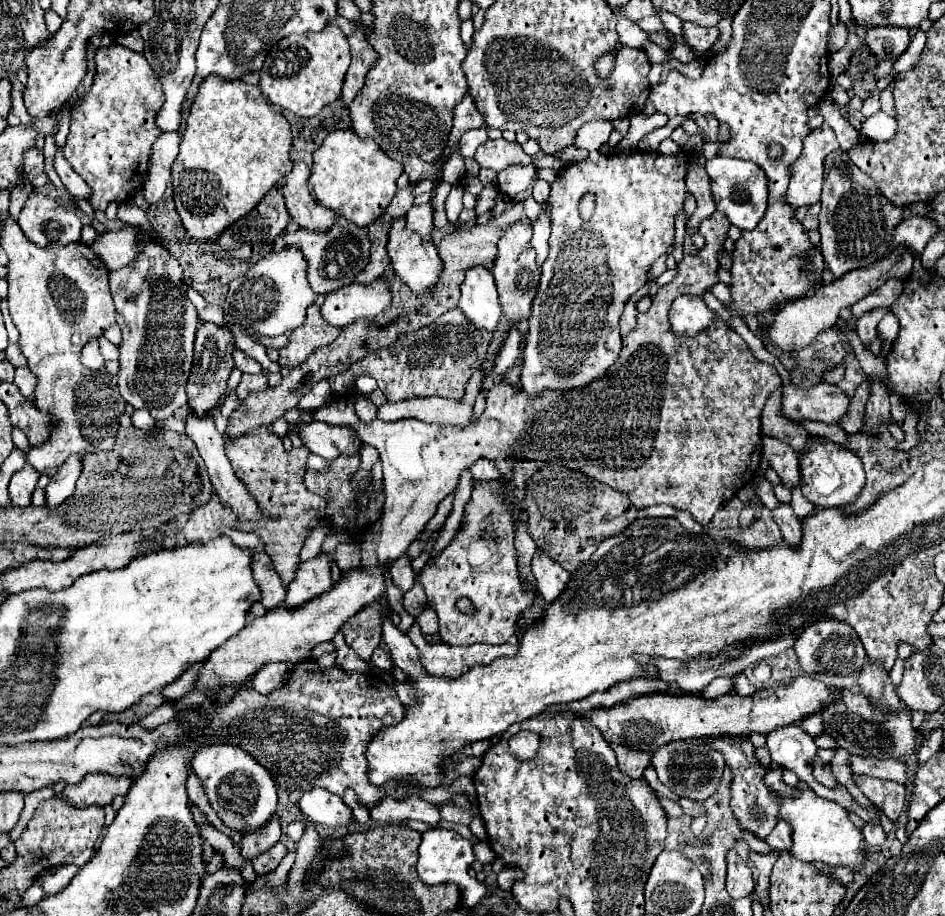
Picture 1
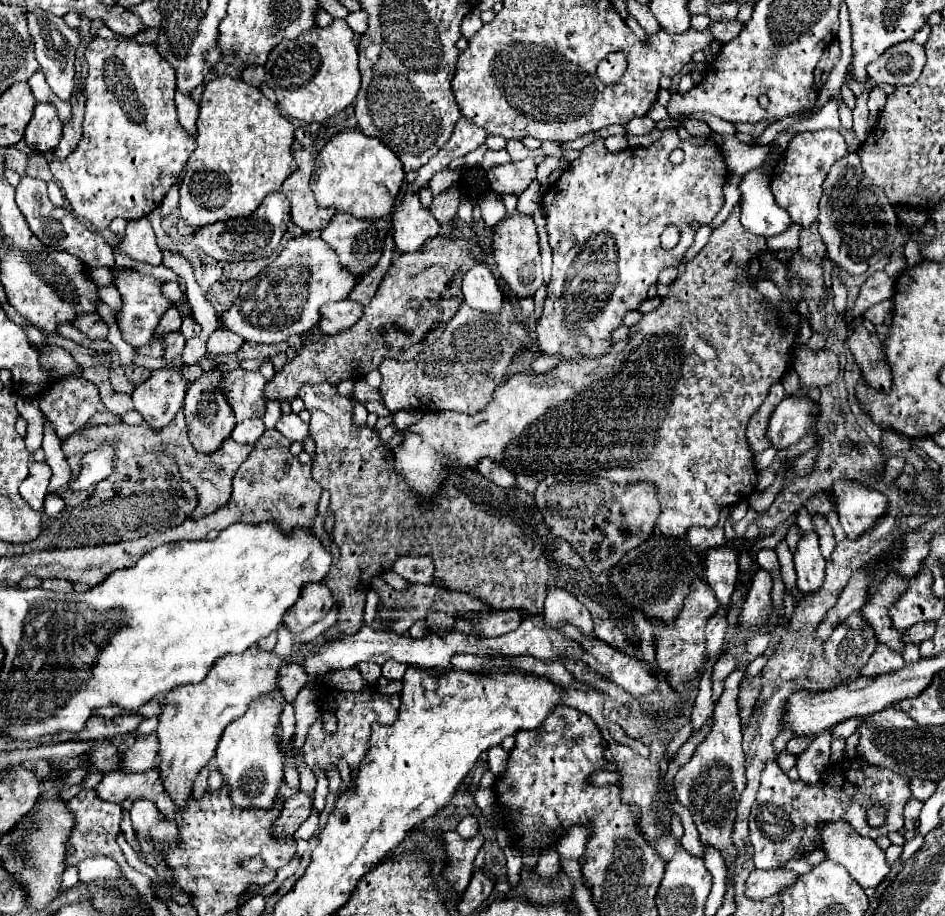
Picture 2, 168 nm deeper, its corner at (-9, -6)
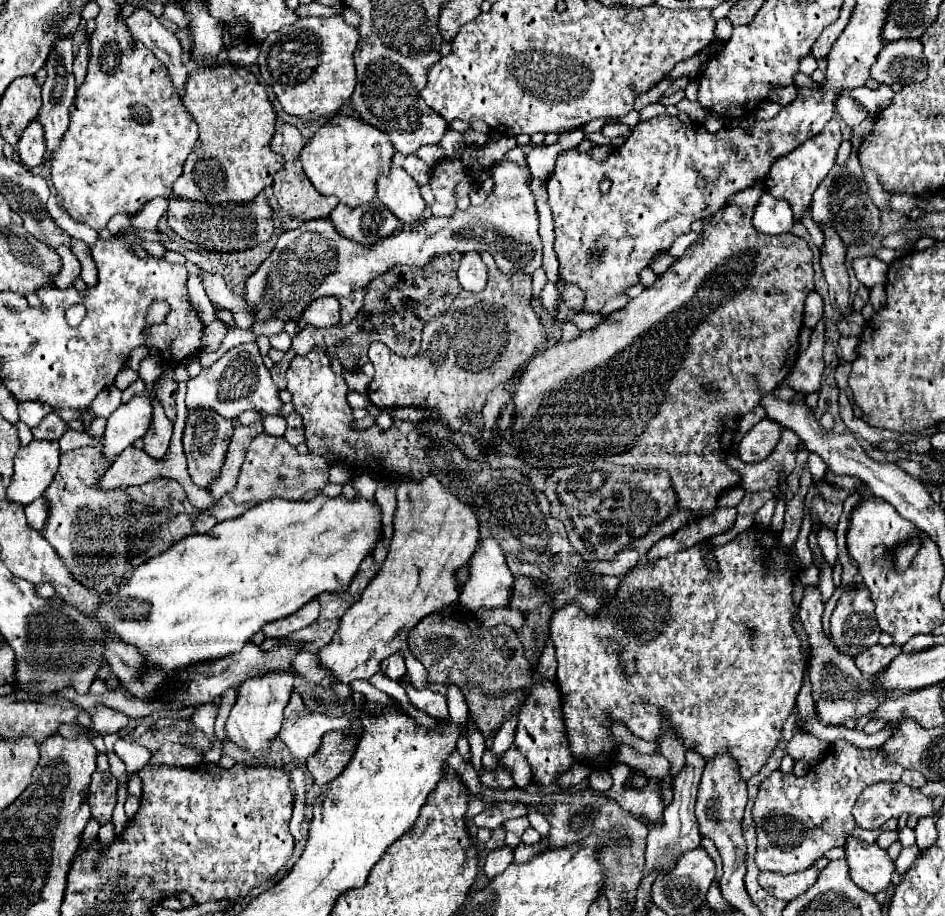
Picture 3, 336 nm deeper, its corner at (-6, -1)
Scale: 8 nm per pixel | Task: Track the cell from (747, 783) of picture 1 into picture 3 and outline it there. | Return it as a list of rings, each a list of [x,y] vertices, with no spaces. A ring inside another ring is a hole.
[[[847,741],[833,743],[831,753],[803,777],[795,777],[793,773],[785,775],[779,769],[773,771],[759,785],[753,805],[753,821],[757,827],[757,867],[783,875],[797,873],[811,867],[825,855],[825,851],[843,847],[849,835],[875,843],[883,831],[897,831],[897,819],[889,819],[877,831],[865,831],[859,829],[851,815],[851,807],[855,805],[859,793],[879,781],[901,781],[909,787],[921,787],[927,779],[921,773],[903,769],[901,765],[891,765],[887,757],[879,753],[879,749],[857,749]]]

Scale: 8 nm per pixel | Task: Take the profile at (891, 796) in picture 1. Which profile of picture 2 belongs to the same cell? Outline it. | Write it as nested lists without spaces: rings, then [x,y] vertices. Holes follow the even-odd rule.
[[[910,798],[904,806],[904,828],[906,830],[914,830],[918,826],[918,816],[920,816],[920,810],[922,810],[922,802],[916,800],[916,798]]]

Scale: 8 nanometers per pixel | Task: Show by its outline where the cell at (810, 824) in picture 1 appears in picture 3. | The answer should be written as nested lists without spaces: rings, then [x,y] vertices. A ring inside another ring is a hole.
[[[847,837],[843,849],[851,879],[857,887],[861,887],[867,893],[879,893],[889,887],[895,865],[887,857],[885,849],[881,849],[875,843],[867,845],[865,841],[855,837]]]

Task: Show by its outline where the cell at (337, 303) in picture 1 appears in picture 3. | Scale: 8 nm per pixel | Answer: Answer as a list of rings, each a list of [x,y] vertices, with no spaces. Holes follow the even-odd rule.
[[[321,297],[303,311],[303,321],[313,327],[331,327],[341,321],[341,305],[335,297]]]

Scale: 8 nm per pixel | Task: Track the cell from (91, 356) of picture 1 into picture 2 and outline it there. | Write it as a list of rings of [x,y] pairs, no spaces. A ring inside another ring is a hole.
[[[67,377],[38,398],[54,434],[64,440],[80,430],[100,408],[98,388],[84,378]]]

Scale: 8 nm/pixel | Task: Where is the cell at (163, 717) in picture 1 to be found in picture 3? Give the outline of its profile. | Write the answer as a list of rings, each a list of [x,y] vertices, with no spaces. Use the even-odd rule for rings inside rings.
[[[111,771],[93,773],[87,803],[91,809],[91,819],[99,821],[99,825],[107,825],[111,821],[113,807],[117,803],[117,779]]]

